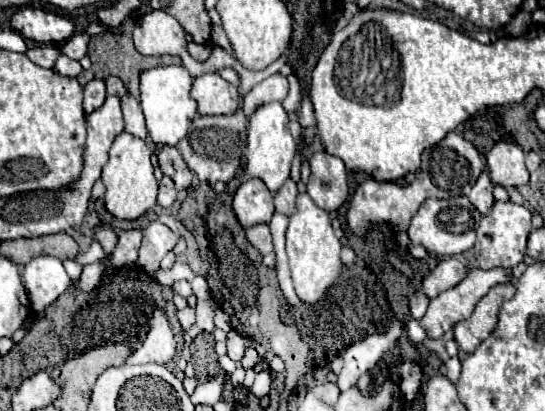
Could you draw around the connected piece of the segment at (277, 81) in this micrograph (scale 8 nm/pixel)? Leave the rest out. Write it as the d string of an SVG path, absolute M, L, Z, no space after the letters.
M273 74L267 80L263 80L261 84L257 84L251 92L247 92L243 96L243 114L247 118L253 116L253 112L269 102L283 102L287 96L287 76L283 74Z

